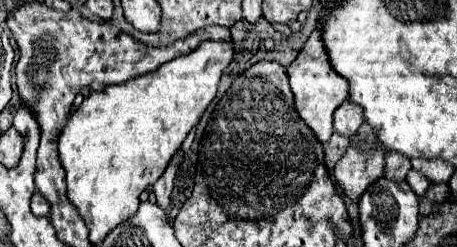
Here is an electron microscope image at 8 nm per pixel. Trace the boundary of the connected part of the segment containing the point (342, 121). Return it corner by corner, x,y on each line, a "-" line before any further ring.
353,101
341,103
339,109
335,111
333,119
335,119
335,129
337,129
337,133
341,133
341,135
345,135
345,137
351,137
351,135
361,127
361,123
365,121
363,109
361,109
359,105
355,105

